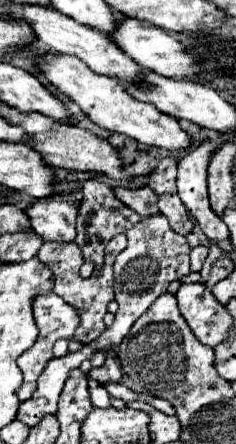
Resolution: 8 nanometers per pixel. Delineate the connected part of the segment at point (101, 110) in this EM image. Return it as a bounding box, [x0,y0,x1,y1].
[40,54,192,150]

